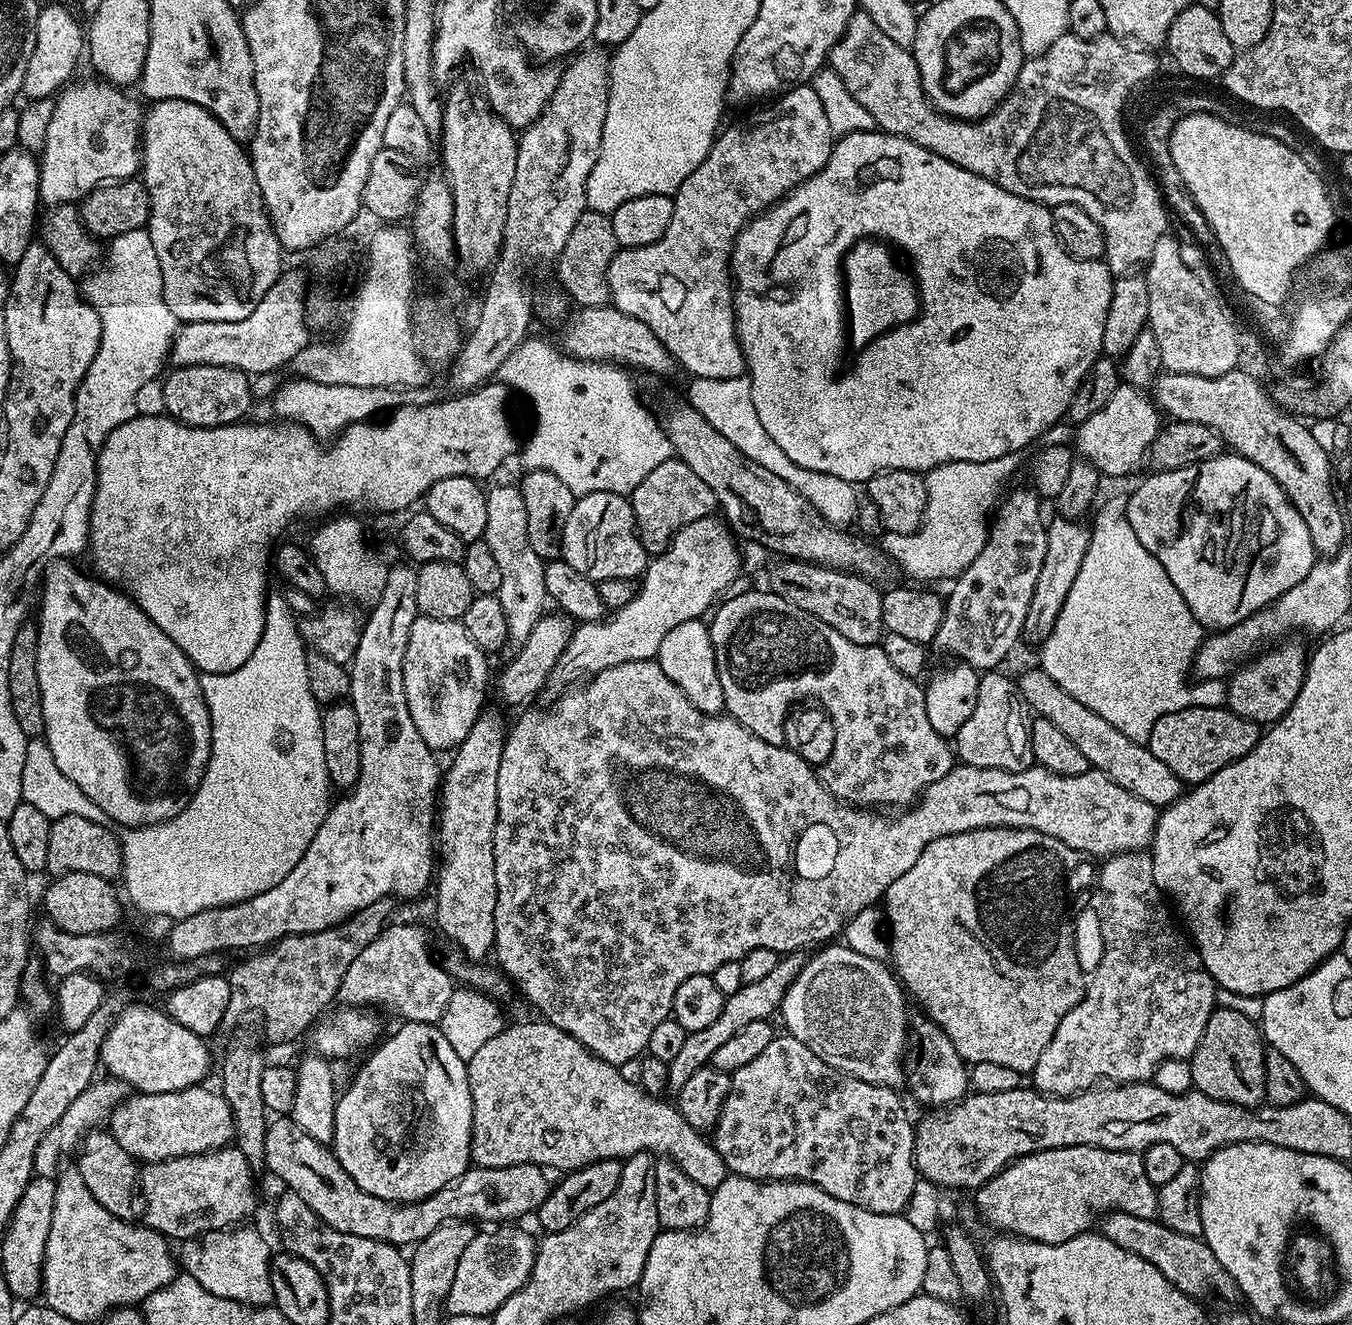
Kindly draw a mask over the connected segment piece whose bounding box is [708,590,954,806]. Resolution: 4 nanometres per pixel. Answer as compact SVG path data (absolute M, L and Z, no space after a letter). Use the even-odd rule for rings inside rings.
M771 590L763 591L740 592L737 596L729 595L727 597L729 600L724 605L721 603L711 613L711 616L713 616L708 624L708 633L714 646L718 678L722 682L722 694L724 695L724 707L727 715L733 716L742 726L746 726L746 730L750 730L750 734L758 734L758 738L762 738L762 742L784 744L784 723L789 712L801 702L815 702L828 713L829 718L833 720L834 730L836 731L834 734L834 750L831 751L830 758L827 758L822 765L822 779L831 796L835 796L837 800L853 806L884 806L880 804L904 804L900 806L908 806L919 801L924 794L924 789L934 782L938 782L938 778L942 778L954 766L954 752L949 741L945 737L939 736L934 730L934 726L930 726L930 718L926 718L924 688L921 685L916 685L919 683L913 677L901 674L890 663L890 658L886 658L883 647L874 644L850 642L850 638L842 638L842 634L838 634L838 630L826 626L826 622L814 618L814 614L810 614L806 610L798 610L798 606L786 602L786 598L774 594Z

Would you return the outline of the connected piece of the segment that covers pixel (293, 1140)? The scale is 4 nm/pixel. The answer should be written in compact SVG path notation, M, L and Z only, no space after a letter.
M276 1118L271 1121L266 1130L266 1150L264 1151L264 1163L267 1171L272 1171L278 1179L284 1183L283 1187L289 1192L296 1192L322 1222L334 1226L342 1234L354 1234L362 1238L374 1238L387 1244L397 1246L414 1246L426 1234L434 1234L438 1226L442 1226L451 1220L466 1220L481 1222L480 1220L498 1220L494 1222L516 1222L519 1216L535 1213L536 1209L546 1202L550 1191L549 1173L539 1164L519 1164L518 1166L506 1166L505 1168L477 1168L469 1166L454 1182L442 1186L434 1194L430 1194L425 1200L415 1200L413 1204L393 1204L390 1200L374 1198L374 1194L366 1194L346 1170L338 1162L335 1151L329 1145L314 1142L302 1126L298 1126L291 1118Z

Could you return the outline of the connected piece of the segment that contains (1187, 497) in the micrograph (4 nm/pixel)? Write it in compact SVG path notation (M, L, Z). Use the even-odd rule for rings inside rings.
M1221 454L1204 460L1200 464L1191 464L1169 472L1148 474L1148 477L1128 496L1128 521L1130 526L1134 526L1134 534L1138 534L1138 542L1142 542L1142 546L1146 546L1146 550L1150 550L1150 554L1154 554L1154 558L1158 558L1158 562L1162 562L1162 570L1166 570L1166 574L1170 574L1170 582L1174 582L1174 586L1178 586L1178 594L1182 594L1182 598L1186 598L1186 606L1190 606L1194 618L1208 630L1229 628L1242 622L1259 608L1273 604L1279 596L1286 594L1286 590L1290 590L1290 586L1298 586L1298 582L1302 582L1302 578L1306 578L1306 574L1310 574L1313 564L1318 559L1318 553L1314 550L1314 542L1310 542L1310 530L1306 526L1306 522L1302 522L1302 514L1298 514L1295 506L1288 501L1284 488L1277 480L1270 478L1270 474L1266 474L1266 470L1262 470L1262 466L1250 462L1245 456Z

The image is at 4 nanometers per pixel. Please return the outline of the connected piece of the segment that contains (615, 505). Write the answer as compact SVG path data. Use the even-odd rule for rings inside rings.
M595 492L577 499L570 518L566 518L560 550L565 562L593 582L610 578L635 581L648 567L650 559L636 530L631 499L613 492Z

